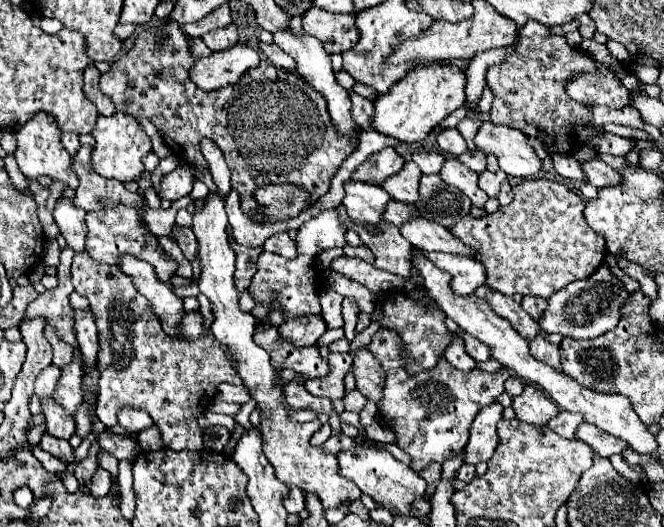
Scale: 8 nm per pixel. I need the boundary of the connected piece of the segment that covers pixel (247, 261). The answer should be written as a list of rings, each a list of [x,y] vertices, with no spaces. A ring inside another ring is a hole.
[[[231,240],[231,246],[237,254],[237,290],[245,292],[255,274],[255,262],[261,248],[243,248],[235,240]]]

